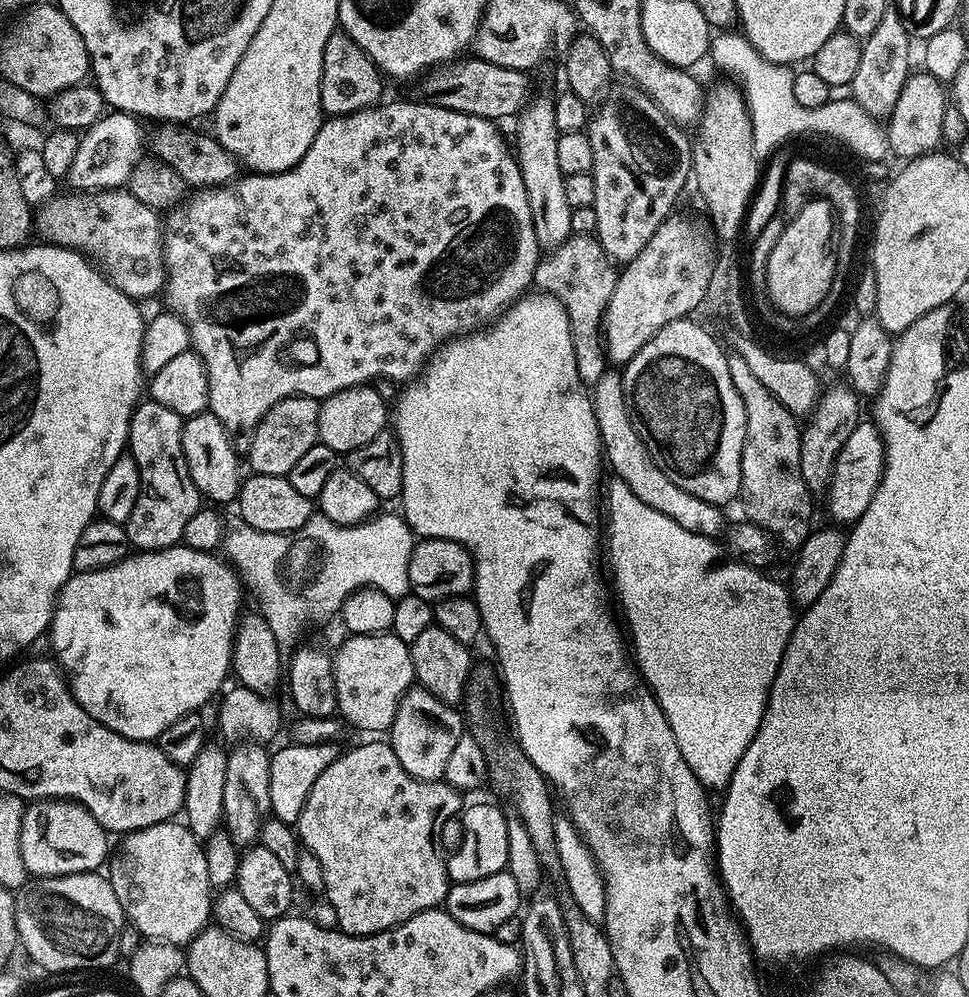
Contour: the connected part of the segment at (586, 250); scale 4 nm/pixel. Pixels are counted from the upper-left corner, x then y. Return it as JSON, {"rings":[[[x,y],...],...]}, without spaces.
{"rings":[[[592,234],[569,236],[547,255],[541,255],[536,264],[535,287],[541,293],[553,296],[568,315],[576,369],[588,386],[596,384],[606,370],[606,345],[602,339],[604,311],[610,302],[610,294],[614,294],[617,275],[617,265]]]}

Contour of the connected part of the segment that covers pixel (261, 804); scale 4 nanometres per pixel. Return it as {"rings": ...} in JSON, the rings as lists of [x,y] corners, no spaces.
{"rings":[[[247,740],[236,745],[228,752],[226,768],[226,787],[223,790],[223,817],[227,831],[237,845],[246,846],[253,843],[259,835],[261,817],[271,809],[269,802],[271,753],[265,745]]]}

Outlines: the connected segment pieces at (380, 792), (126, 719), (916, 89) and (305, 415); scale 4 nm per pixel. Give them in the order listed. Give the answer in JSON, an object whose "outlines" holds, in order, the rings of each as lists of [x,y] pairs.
{"outlines":[[[[388,742],[360,744],[345,756],[337,755],[335,762],[322,770],[306,798],[306,806],[302,806],[302,814],[296,819],[294,831],[299,843],[312,851],[320,867],[317,869],[324,880],[322,892],[328,895],[339,931],[348,936],[372,936],[395,928],[428,908],[443,905],[450,881],[446,856],[440,853],[436,839],[444,823],[461,811],[460,796],[443,779],[419,780],[411,776],[402,762],[398,762],[398,754],[394,754]]],[[[187,546],[159,548],[153,552],[137,551],[135,554],[125,556],[116,564],[89,572],[76,572],[69,576],[68,581],[60,587],[60,595],[56,598],[46,640],[52,643],[53,654],[51,653],[51,655],[66,677],[66,687],[72,692],[72,697],[84,707],[86,714],[90,714],[90,718],[102,722],[102,726],[131,740],[156,742],[174,722],[200,710],[200,707],[223,684],[224,679],[230,676],[232,637],[238,619],[236,610],[240,592],[242,593],[242,584],[237,573],[219,555],[199,552]]],[[[927,70],[913,71],[902,86],[902,94],[898,94],[898,102],[894,102],[894,110],[886,121],[886,148],[889,153],[907,162],[935,152],[941,147],[940,139],[944,136],[944,104],[946,108],[946,88]]],[[[287,396],[270,406],[266,414],[256,423],[256,427],[251,429],[250,437],[252,441],[248,444],[248,464],[255,474],[270,474],[271,476],[287,476],[290,470],[294,470],[294,462],[310,450],[320,439],[318,434],[318,410],[320,401],[313,396]]]]}

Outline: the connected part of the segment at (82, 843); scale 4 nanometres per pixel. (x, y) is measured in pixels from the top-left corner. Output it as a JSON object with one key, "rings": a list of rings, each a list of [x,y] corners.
{"rings":[[[43,798],[31,801],[24,809],[22,826],[20,827],[20,849],[22,850],[22,862],[25,869],[33,877],[41,876],[69,876],[75,872],[95,872],[101,866],[100,863],[107,861],[110,856],[108,852],[109,833],[90,814],[90,810],[83,808],[67,798]]]}

